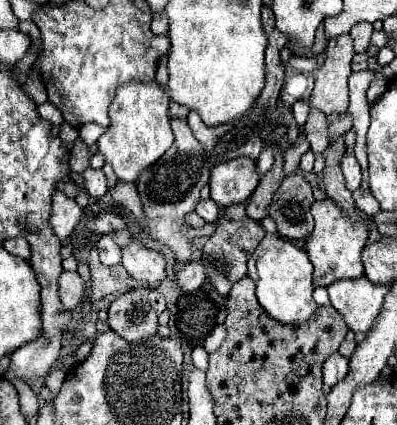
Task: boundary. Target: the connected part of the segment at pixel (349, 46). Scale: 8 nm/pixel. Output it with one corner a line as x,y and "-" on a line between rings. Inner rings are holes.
349,34
343,36
335,36
329,40
327,44
327,56
321,68
313,70
313,78
315,78
315,88
311,92
311,106
321,110
323,114
343,114
347,112
347,104
349,104
349,96
347,96
347,78
351,74
351,60
353,60
355,52
353,52
353,40

